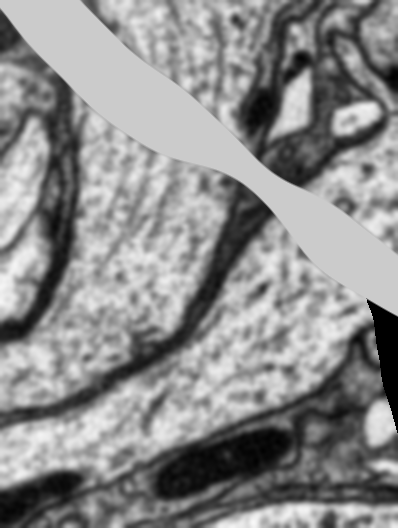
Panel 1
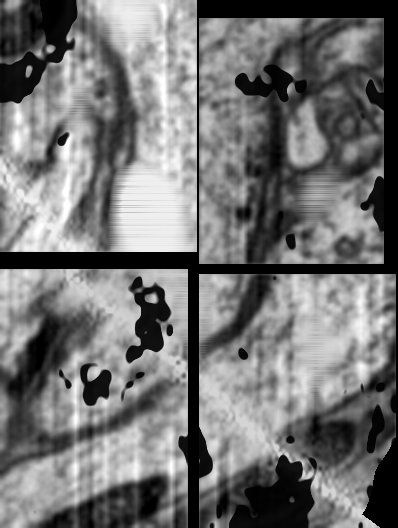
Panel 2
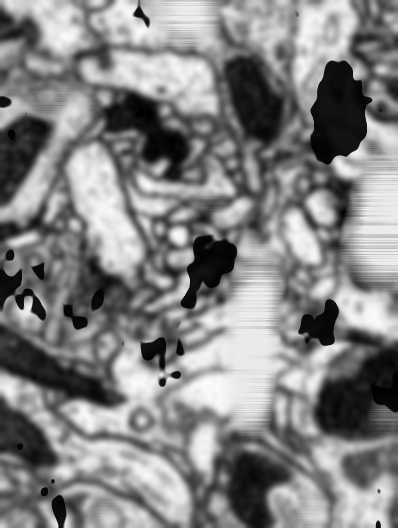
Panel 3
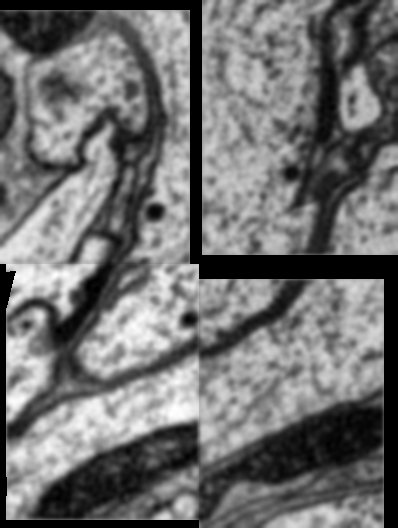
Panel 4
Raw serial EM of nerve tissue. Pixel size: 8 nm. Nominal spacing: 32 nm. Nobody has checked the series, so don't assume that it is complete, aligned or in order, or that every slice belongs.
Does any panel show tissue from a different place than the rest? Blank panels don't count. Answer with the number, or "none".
3

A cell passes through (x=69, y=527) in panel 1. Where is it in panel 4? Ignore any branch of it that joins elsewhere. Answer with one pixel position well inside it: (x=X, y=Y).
(x=187, y=506)

